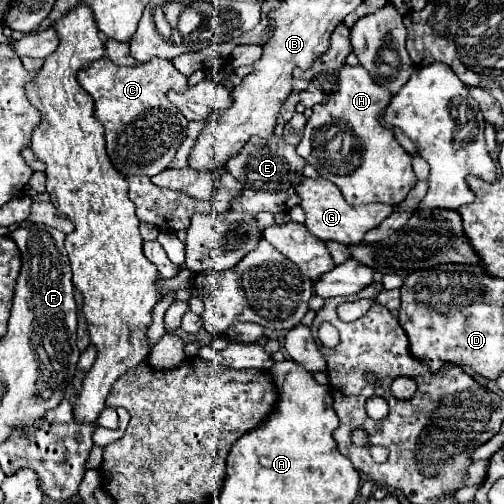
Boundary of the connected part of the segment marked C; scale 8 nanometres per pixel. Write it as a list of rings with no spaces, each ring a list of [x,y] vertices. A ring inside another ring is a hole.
[[[104,56],[100,60],[90,62],[90,66],[82,68],[78,72],[78,82],[94,98],[96,118],[106,128],[108,156],[124,176],[134,176],[134,174],[154,176],[174,160],[176,150],[186,138],[186,124],[184,120],[180,122],[176,120],[176,116],[172,120],[170,116],[170,126],[168,126],[168,114],[160,118],[160,114],[154,110],[154,108],[176,108],[172,106],[172,102],[168,102],[166,92],[168,90],[184,92],[188,88],[186,76],[180,74],[170,60],[152,58],[150,62],[136,64],[136,66],[118,66]],[[154,128],[158,130],[154,132]]]

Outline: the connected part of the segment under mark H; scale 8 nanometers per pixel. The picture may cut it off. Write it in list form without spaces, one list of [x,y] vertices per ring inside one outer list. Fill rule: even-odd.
[[[344,64],[336,72],[334,90],[326,94],[326,98],[324,98],[322,104],[316,104],[312,108],[312,116],[308,118],[306,128],[304,128],[304,136],[302,136],[300,144],[296,146],[296,152],[308,164],[312,164],[322,178],[326,178],[332,184],[336,184],[340,188],[340,192],[344,194],[344,198],[350,204],[384,202],[384,204],[396,206],[396,204],[400,204],[408,196],[408,192],[418,182],[418,178],[414,176],[414,170],[412,170],[412,156],[398,144],[398,140],[394,136],[394,130],[390,130],[390,128],[386,128],[386,126],[380,124],[380,118],[386,112],[390,100],[392,100],[392,94],[384,86],[380,86],[378,82],[374,82],[372,76],[368,74],[368,70],[364,70],[364,66],[360,66],[360,64],[358,66]],[[332,130],[344,130],[344,140],[350,140],[352,142],[348,152],[344,152],[342,148],[338,150],[338,154],[336,152],[332,152],[332,154],[330,152],[324,152],[324,148],[334,140]]]

